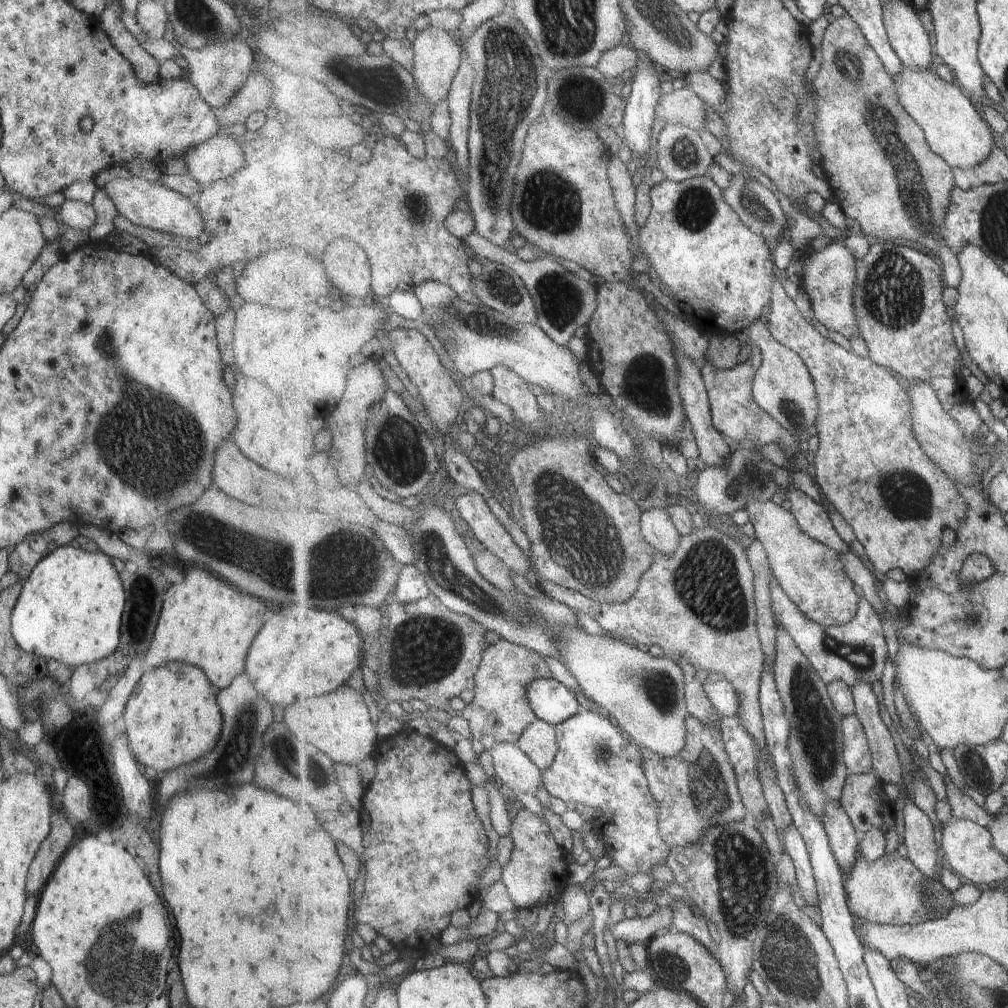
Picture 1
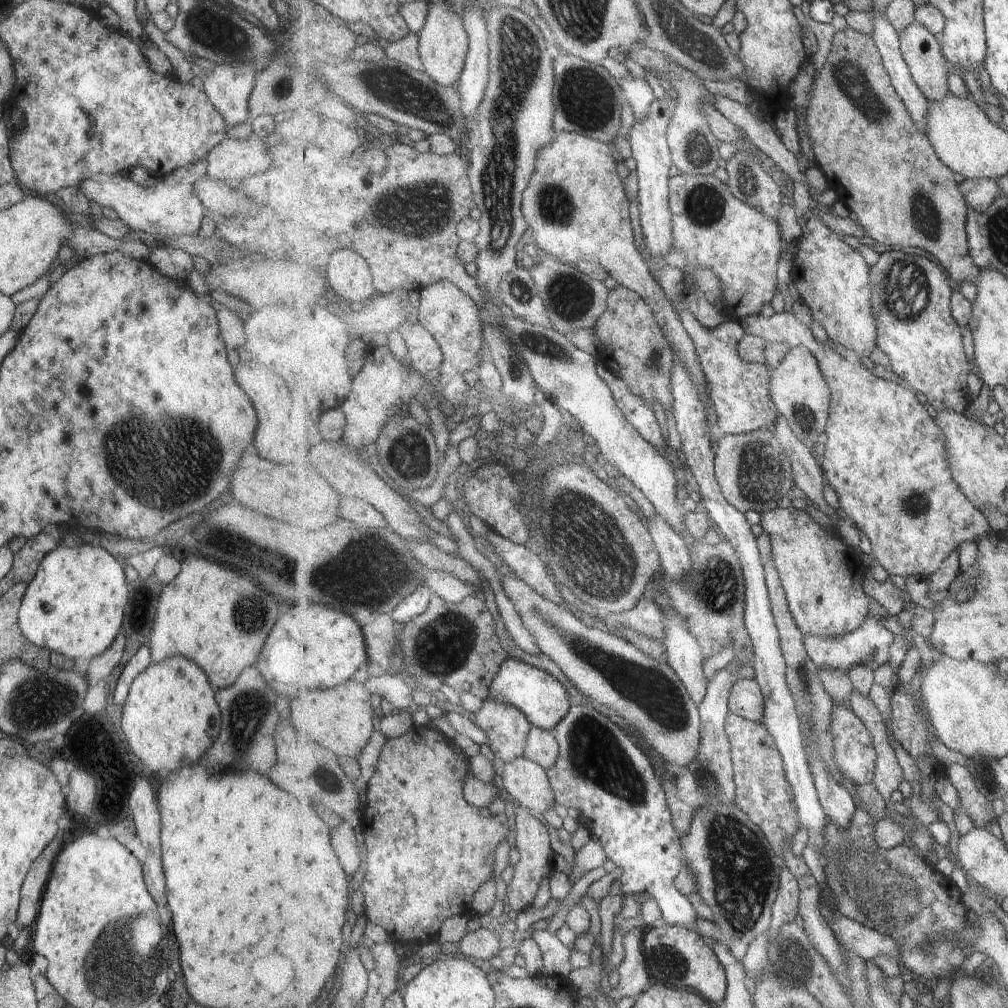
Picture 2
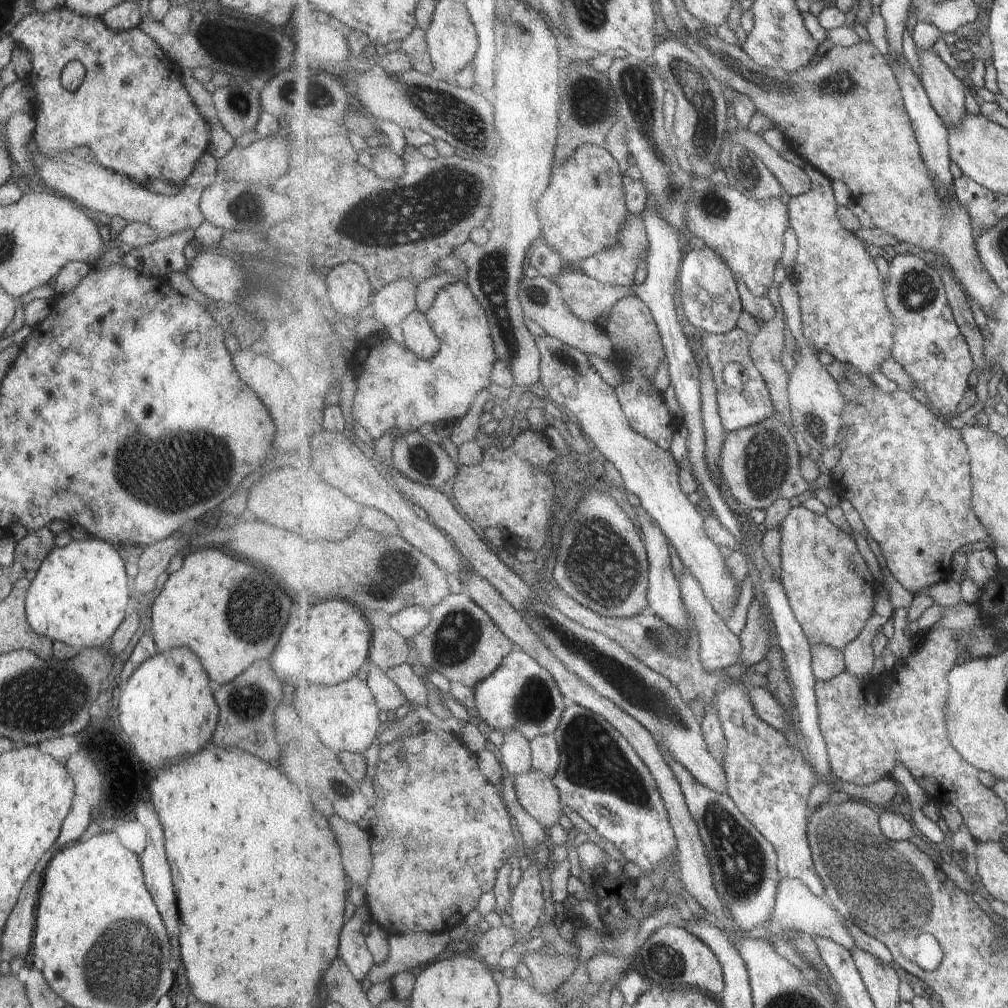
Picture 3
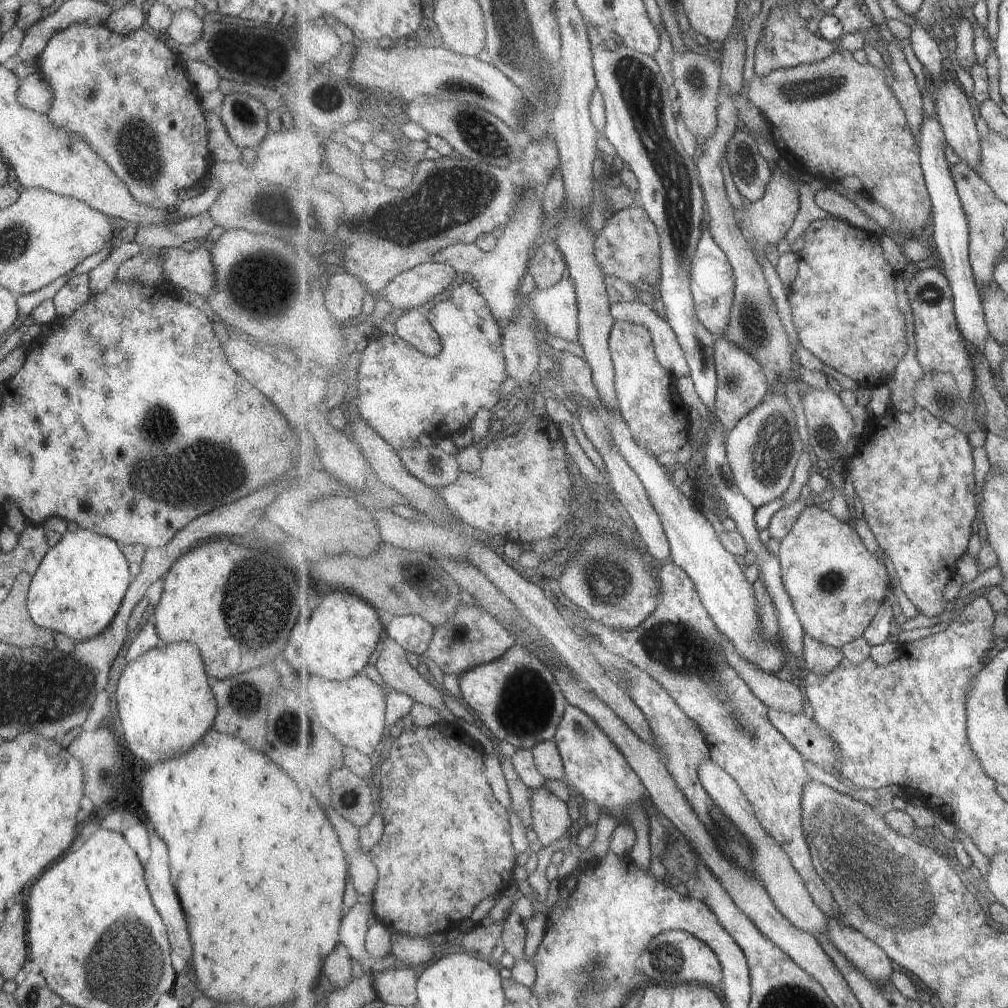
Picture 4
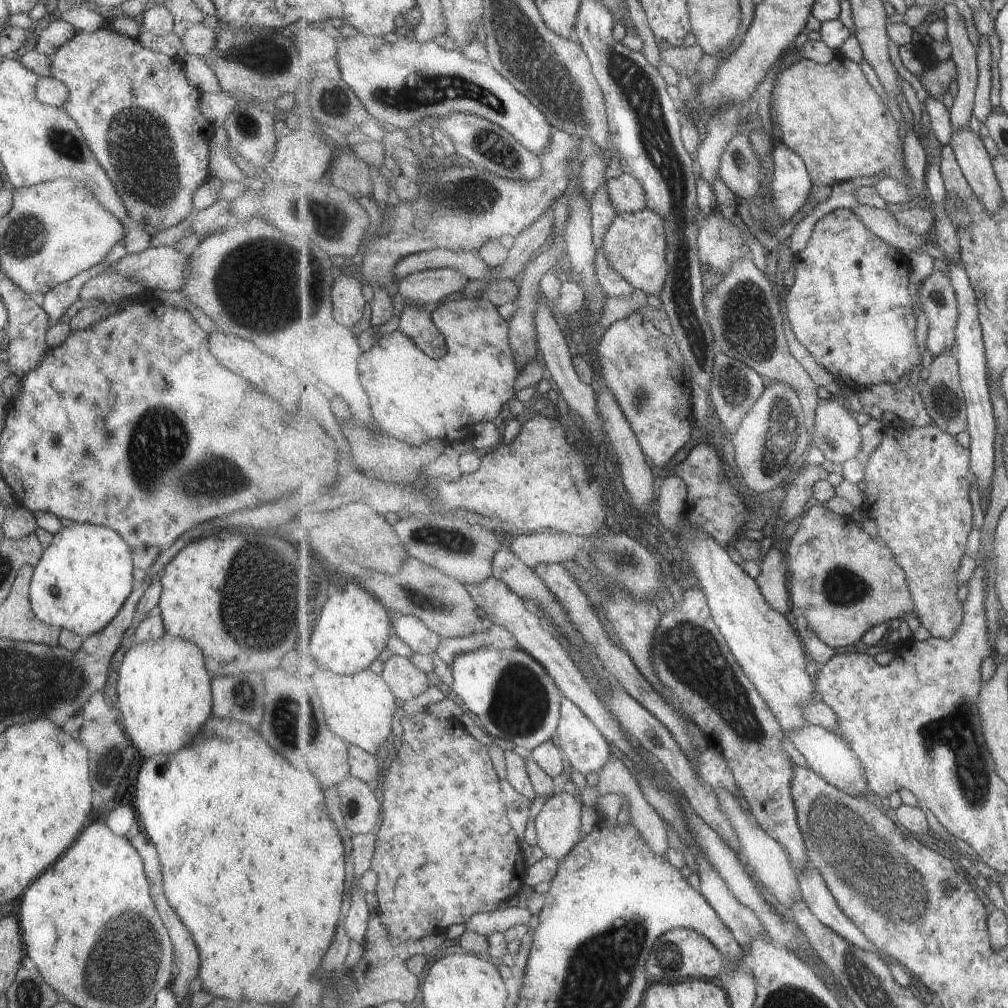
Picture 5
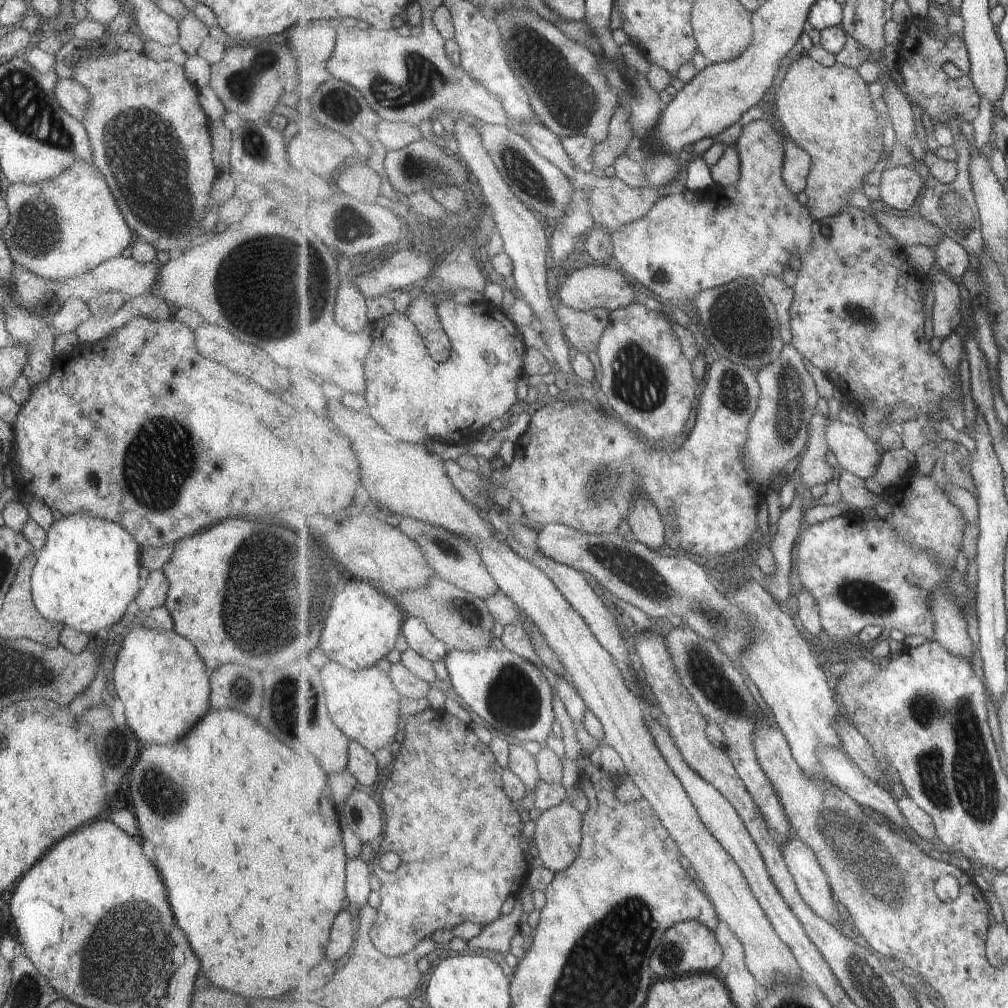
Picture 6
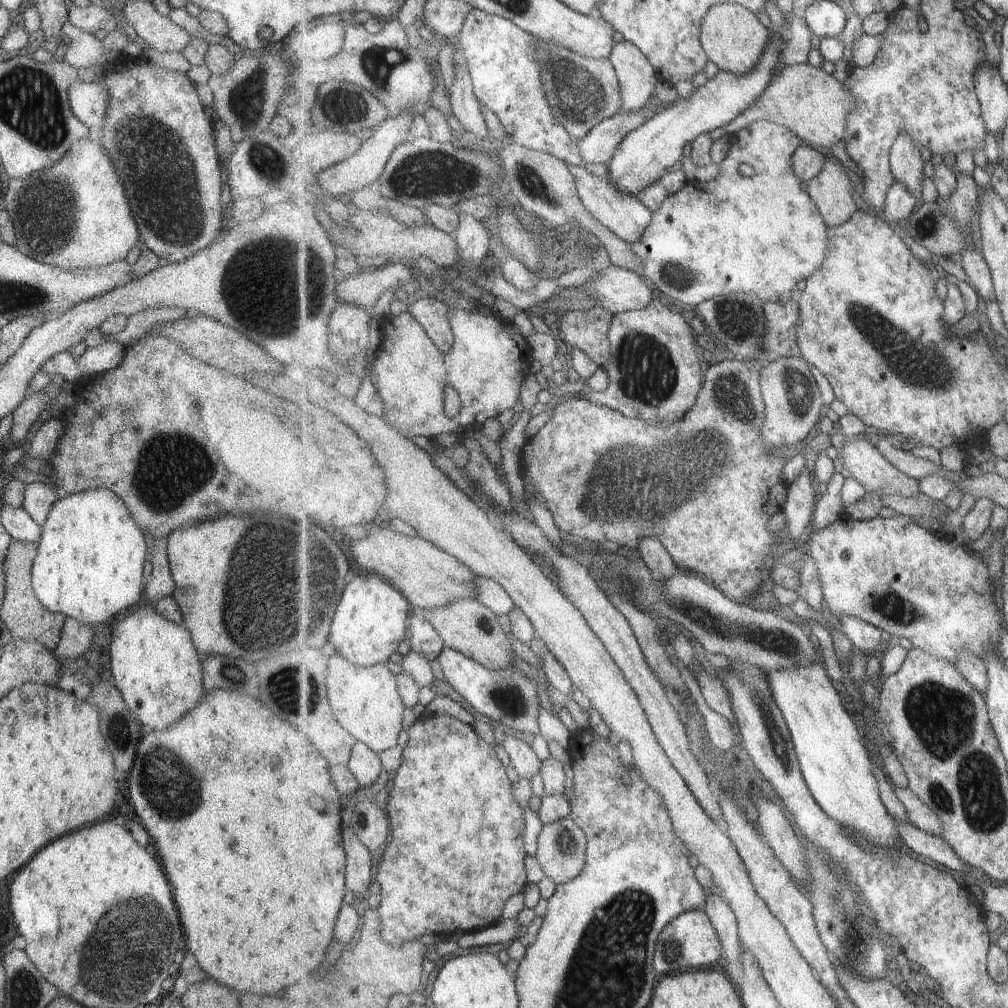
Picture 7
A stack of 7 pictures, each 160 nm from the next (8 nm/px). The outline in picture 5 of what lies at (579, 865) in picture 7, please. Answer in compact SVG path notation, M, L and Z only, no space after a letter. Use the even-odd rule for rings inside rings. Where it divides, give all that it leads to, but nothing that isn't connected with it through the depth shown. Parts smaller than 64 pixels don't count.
M571 793L553 795L535 819L537 845L545 856L565 860L581 838L583 800Z

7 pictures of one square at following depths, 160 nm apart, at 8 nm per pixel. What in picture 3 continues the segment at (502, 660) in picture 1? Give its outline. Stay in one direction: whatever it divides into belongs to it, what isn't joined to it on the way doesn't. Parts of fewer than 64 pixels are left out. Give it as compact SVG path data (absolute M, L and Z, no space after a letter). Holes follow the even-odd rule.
M517 731L503 733L504 742L500 748L502 762L512 775L524 775L531 772L532 745Z

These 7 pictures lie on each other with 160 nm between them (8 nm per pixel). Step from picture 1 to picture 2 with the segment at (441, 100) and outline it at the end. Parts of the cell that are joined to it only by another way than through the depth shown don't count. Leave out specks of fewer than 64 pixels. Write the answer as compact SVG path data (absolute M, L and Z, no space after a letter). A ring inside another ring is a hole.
M447 1L429 4L426 23L417 34L420 38L420 55L426 72L441 86L453 86L465 68L465 58L470 49L470 38L461 17L453 12Z

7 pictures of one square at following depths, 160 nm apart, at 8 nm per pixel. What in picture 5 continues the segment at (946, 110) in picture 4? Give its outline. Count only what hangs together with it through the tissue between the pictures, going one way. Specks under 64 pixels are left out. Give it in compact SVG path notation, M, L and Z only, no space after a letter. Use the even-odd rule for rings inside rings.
M968 127L957 133L954 132L950 144L973 192L987 212L995 215L1007 200L983 140Z

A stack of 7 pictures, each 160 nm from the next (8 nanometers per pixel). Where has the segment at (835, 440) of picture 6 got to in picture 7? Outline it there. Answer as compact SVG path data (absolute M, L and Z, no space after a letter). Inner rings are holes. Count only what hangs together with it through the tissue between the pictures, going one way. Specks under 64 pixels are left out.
M865 435L862 437L846 437L843 442L841 452L846 467L852 472L852 476L859 481L869 493L883 495L892 495L899 493L906 499L921 495L920 482L912 476L899 470L894 464L891 464L880 449L876 448Z

